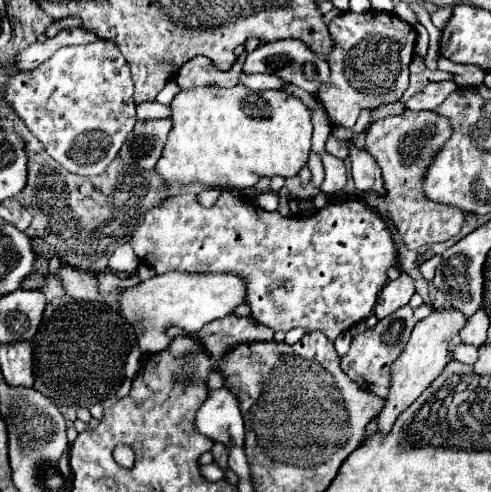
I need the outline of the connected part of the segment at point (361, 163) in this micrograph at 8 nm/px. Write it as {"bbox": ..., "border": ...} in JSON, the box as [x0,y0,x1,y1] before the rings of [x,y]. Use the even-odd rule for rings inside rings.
{"bbox":[347,140,383,192],"border":[[[347,140],[347,144],[349,144],[349,160],[351,160],[351,174],[355,180],[355,188],[359,192],[369,192],[369,190],[383,192],[381,170],[375,158],[363,148],[359,148],[355,142]]]}

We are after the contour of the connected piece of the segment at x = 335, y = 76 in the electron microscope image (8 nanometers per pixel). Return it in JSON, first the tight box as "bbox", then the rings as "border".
{"bbox":[317,12,415,128],"border":[[[343,12],[329,24],[335,42],[333,52],[327,56],[331,68],[331,82],[317,92],[329,120],[347,128],[355,126],[361,108],[379,108],[397,102],[409,86],[409,62],[415,52],[415,26],[399,20],[391,12]]]}

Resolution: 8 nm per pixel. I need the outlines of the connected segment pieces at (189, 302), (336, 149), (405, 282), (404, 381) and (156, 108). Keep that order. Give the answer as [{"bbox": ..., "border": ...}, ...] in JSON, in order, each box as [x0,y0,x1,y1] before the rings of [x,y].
[{"bbox":[119,272,245,352],"border":[[[169,272],[145,280],[133,288],[123,288],[119,292],[119,310],[121,316],[129,322],[135,322],[135,342],[143,352],[155,352],[167,348],[170,338],[167,330],[171,326],[185,332],[197,332],[207,322],[223,318],[233,312],[237,304],[245,298],[243,280],[237,274],[183,274]]]},{"bbox":[325,136,347,158],"border":[[[329,136],[327,144],[325,144],[325,150],[337,158],[347,158],[347,148],[345,148],[345,142],[343,140],[337,140],[333,136]]]},{"bbox":[375,272,415,320],"border":[[[401,272],[399,278],[387,282],[385,288],[381,290],[379,300],[375,304],[375,316],[381,320],[381,318],[393,314],[397,308],[405,306],[411,300],[413,292],[415,292],[413,278],[409,274],[405,274],[405,272]]]},{"bbox":[379,308,467,432],"border":[[[443,308],[443,310],[433,310],[427,318],[415,324],[411,338],[399,356],[399,360],[391,366],[391,388],[389,396],[385,400],[385,406],[379,414],[379,430],[389,432],[395,418],[419,398],[419,394],[439,376],[439,372],[447,366],[449,356],[451,356],[451,338],[461,332],[463,324],[467,322],[467,316],[463,316],[457,308]]]},{"bbox":[137,102,169,120],"border":[[[143,102],[137,106],[137,118],[139,120],[153,120],[153,118],[167,118],[169,106],[163,106],[159,102]]]}]

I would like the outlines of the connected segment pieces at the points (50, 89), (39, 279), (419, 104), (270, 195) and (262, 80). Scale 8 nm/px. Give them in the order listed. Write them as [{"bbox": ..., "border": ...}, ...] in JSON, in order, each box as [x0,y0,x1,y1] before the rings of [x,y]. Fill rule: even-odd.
[{"bbox":[5,40,135,176],"border":[[[99,40],[87,46],[57,50],[39,68],[15,74],[5,86],[5,98],[9,98],[19,118],[39,138],[47,154],[53,160],[57,160],[63,168],[79,176],[101,174],[117,156],[119,148],[123,146],[123,140],[135,126],[131,72],[117,44],[111,40]]]},{"bbox":[21,273,47,290],"border":[[[33,273],[23,280],[21,287],[27,290],[40,289],[43,288],[43,282],[45,280],[47,280],[47,276],[40,273]]]},{"bbox":[405,80,457,112],"border":[[[453,80],[430,82],[424,87],[424,90],[410,98],[405,106],[415,112],[419,110],[434,110],[457,88]]]},{"bbox":[257,190,279,210],"border":[[[267,190],[257,194],[257,206],[263,210],[277,210],[279,208],[279,194],[277,190]]]},{"bbox":[239,72,285,90],"border":[[[247,72],[239,74],[239,84],[251,90],[277,90],[281,88],[285,82],[281,78],[269,76],[269,74],[255,74],[255,76],[247,76]]]}]

